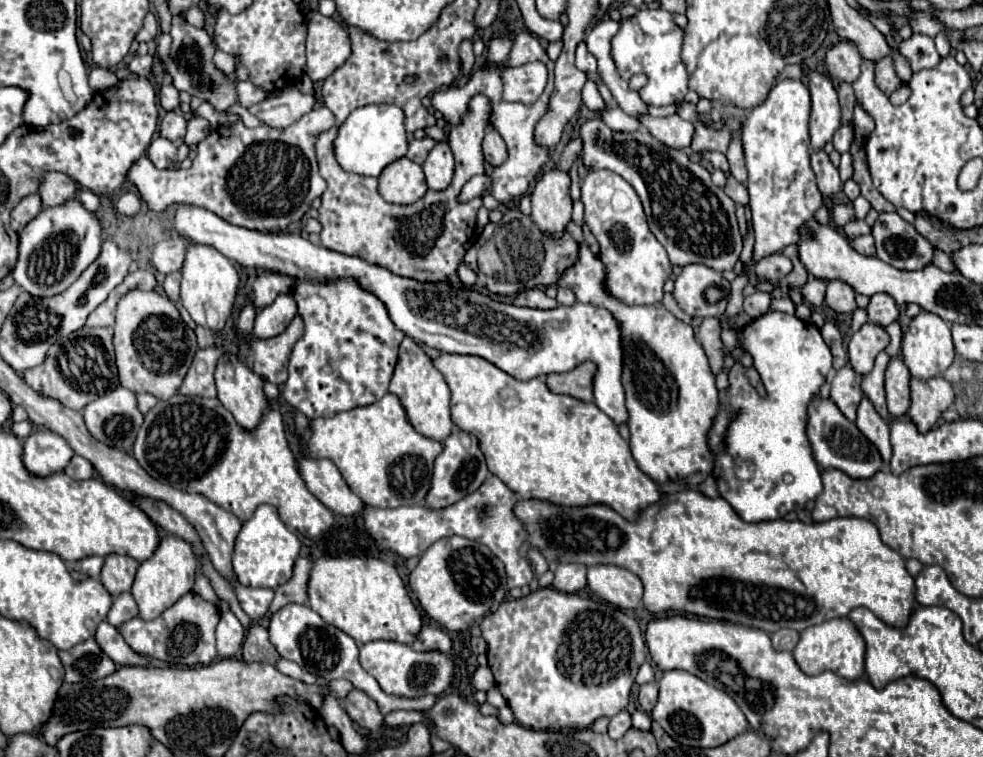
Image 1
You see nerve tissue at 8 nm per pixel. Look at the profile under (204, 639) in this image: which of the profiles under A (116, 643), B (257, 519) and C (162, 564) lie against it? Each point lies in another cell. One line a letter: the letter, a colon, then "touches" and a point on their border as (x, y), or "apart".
A: touches (130, 645)
B: apart
C: touches (165, 609)

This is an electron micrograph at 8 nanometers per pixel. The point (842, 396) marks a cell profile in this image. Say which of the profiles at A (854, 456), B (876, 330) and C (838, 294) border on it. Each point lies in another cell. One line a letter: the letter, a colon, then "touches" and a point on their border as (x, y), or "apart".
A: touches (840, 410)
B: touches (853, 369)
C: apart

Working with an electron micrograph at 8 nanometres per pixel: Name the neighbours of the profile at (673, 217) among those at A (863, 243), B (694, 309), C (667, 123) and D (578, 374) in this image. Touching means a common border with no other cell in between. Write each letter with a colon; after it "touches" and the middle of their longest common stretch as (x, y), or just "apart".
A: apart
B: touches (704, 265)
C: touches (660, 141)
D: apart

